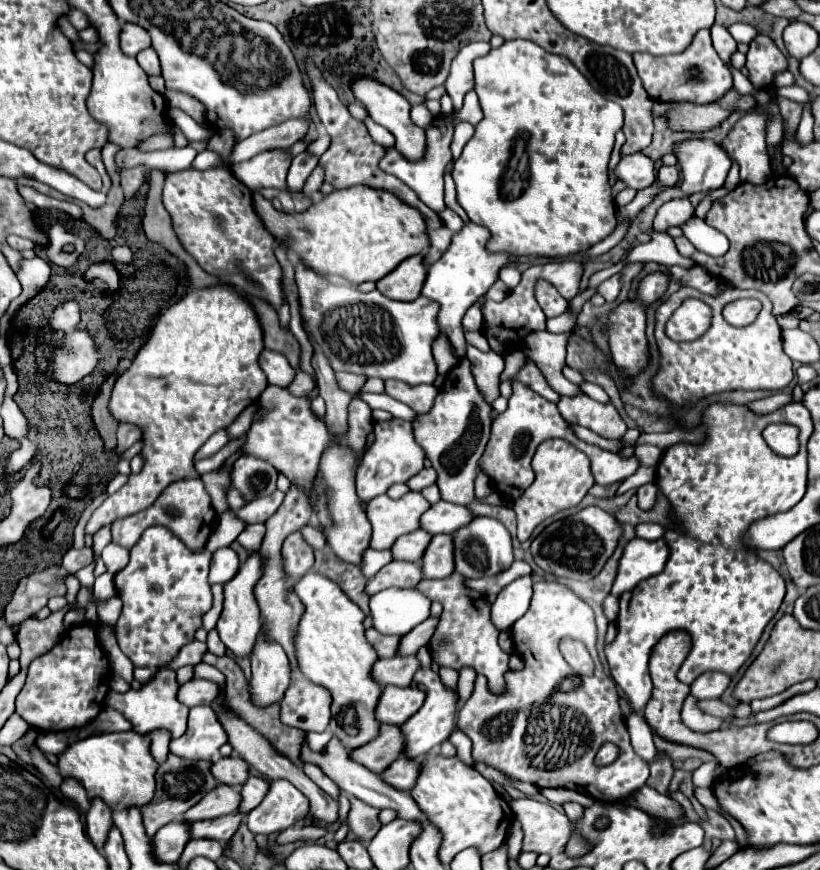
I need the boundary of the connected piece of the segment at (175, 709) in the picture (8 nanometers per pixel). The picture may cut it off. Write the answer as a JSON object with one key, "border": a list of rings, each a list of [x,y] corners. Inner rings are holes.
{"border":[[[162,669],[154,675],[154,679],[150,683],[146,683],[142,689],[134,691],[126,691],[126,693],[116,693],[110,691],[104,699],[104,703],[116,711],[120,711],[132,725],[134,731],[140,735],[146,735],[154,729],[168,729],[172,733],[172,737],[180,737],[186,731],[186,719],[188,719],[188,707],[184,707],[180,701],[176,701],[176,691],[178,691],[178,683],[176,683],[176,673],[172,669]]]}

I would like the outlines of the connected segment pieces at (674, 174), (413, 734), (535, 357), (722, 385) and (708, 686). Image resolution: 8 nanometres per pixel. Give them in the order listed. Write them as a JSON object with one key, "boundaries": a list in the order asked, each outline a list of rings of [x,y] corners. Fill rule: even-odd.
{"boundaries":[[[[662,165],[662,167],[658,169],[658,183],[660,183],[660,185],[670,187],[670,185],[674,185],[676,181],[678,181],[678,171],[676,171],[676,167],[666,167],[666,165]]],[[[420,669],[416,675],[414,675],[414,681],[418,685],[424,685],[426,687],[426,693],[428,693],[428,699],[434,697],[434,717],[410,717],[408,719],[408,725],[402,727],[402,733],[404,733],[404,739],[406,739],[406,751],[404,755],[408,755],[410,759],[418,759],[420,755],[428,753],[430,749],[434,749],[436,745],[444,743],[450,733],[456,729],[456,701],[458,701],[458,693],[450,687],[446,687],[440,679],[440,675],[432,669]]],[[[532,333],[524,341],[524,353],[542,369],[544,377],[560,395],[582,395],[580,387],[570,383],[562,375],[566,343],[570,333],[552,335],[552,333]]],[[[682,287],[656,309],[654,337],[656,337],[656,345],[660,351],[660,367],[652,379],[652,391],[654,391],[654,395],[658,395],[678,407],[686,407],[688,403],[696,403],[708,395],[722,393],[722,391],[784,389],[794,377],[792,359],[782,349],[780,325],[776,323],[776,319],[772,315],[772,303],[760,291],[726,289],[720,297],[708,297],[690,287]],[[688,297],[700,299],[712,307],[712,313],[714,313],[712,327],[706,335],[702,335],[700,339],[696,339],[692,343],[676,343],[666,337],[664,325],[670,319],[670,315],[682,305],[682,301]],[[746,297],[762,301],[764,307],[762,307],[758,319],[748,327],[734,327],[734,325],[726,323],[722,317],[722,309],[728,303],[746,299]]],[[[702,673],[690,687],[696,699],[718,699],[730,685],[732,677],[726,673]]]]}

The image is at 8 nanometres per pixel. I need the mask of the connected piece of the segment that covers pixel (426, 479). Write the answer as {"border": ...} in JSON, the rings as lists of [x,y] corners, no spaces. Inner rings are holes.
{"border":[[[432,467],[430,469],[422,469],[418,475],[414,475],[414,479],[406,481],[410,491],[422,491],[424,487],[434,485],[434,483],[436,483],[436,471]]]}

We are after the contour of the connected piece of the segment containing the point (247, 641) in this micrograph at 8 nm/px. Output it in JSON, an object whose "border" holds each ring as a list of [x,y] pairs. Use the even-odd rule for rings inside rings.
{"border":[[[252,553],[246,563],[242,563],[238,575],[224,585],[224,611],[218,619],[216,631],[220,635],[220,641],[226,645],[228,651],[232,651],[234,657],[250,657],[250,651],[254,649],[256,637],[260,633],[260,609],[254,599],[254,585],[262,575],[262,559],[258,553]]]}

